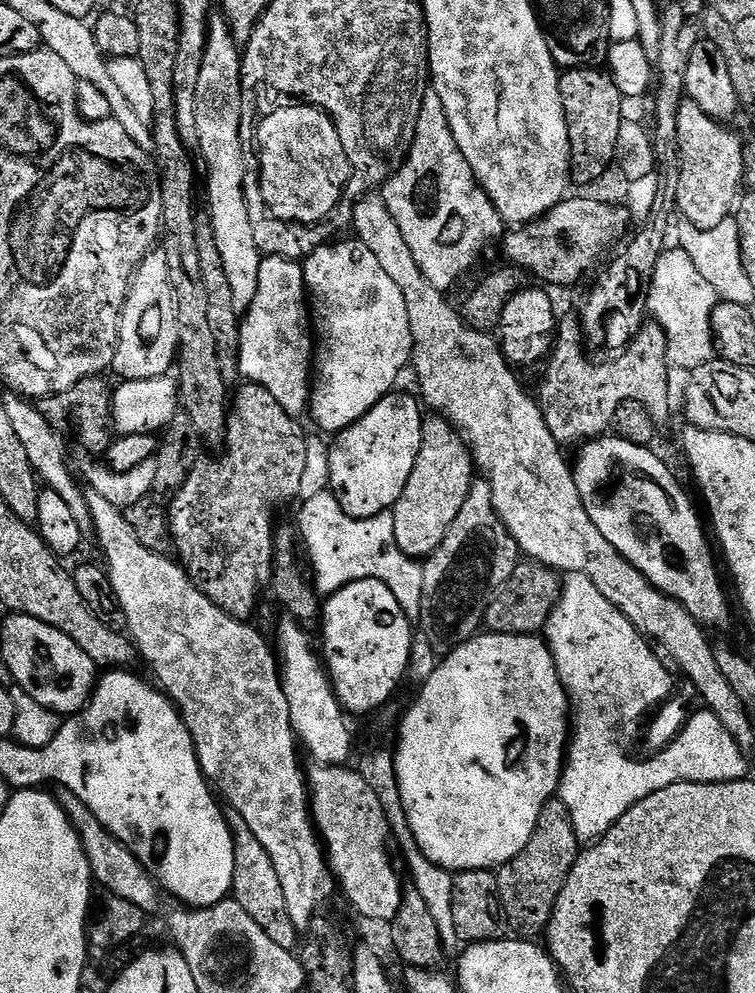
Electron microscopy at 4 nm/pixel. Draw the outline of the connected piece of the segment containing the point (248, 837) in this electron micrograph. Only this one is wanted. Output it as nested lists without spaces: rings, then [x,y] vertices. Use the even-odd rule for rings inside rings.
[[[234,811],[227,813],[228,829],[232,831],[234,846],[234,878],[231,895],[240,903],[242,910],[266,930],[266,935],[277,946],[292,950],[297,947],[298,930],[290,919],[290,910],[286,910],[286,894],[282,890],[282,882],[278,882],[278,870],[274,870],[274,862],[270,862],[270,854],[262,847],[262,842],[254,838],[250,826],[242,822],[242,814]],[[296,944],[296,945],[295,945]]]

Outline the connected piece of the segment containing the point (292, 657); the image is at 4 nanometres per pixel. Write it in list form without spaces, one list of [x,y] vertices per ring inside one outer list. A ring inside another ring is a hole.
[[[284,618],[276,628],[274,655],[280,670],[280,685],[290,702],[292,728],[297,741],[308,747],[316,764],[344,766],[352,756],[352,732],[348,729],[346,713],[340,707],[340,700],[332,688],[331,679],[322,663],[321,657],[312,649],[312,640],[308,637],[309,629],[297,620]]]

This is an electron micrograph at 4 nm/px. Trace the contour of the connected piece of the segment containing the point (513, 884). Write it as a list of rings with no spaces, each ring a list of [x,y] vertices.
[[[559,798],[549,800],[542,814],[538,814],[530,842],[526,842],[520,853],[510,858],[510,862],[500,865],[496,872],[500,910],[509,929],[517,928],[520,934],[547,929],[558,894],[562,894],[562,886],[576,861],[577,856],[572,853],[575,840],[576,831],[566,806]]]

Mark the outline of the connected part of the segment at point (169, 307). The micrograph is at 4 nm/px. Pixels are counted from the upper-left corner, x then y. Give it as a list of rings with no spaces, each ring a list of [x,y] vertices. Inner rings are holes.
[[[153,250],[136,267],[136,274],[128,287],[128,297],[120,312],[120,341],[111,371],[117,372],[121,381],[167,376],[177,363],[179,351],[178,306],[174,306],[166,254],[162,250]]]

